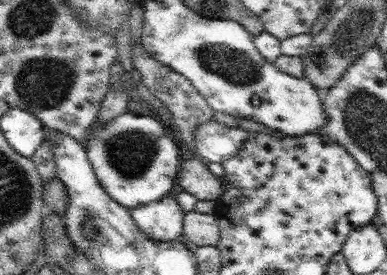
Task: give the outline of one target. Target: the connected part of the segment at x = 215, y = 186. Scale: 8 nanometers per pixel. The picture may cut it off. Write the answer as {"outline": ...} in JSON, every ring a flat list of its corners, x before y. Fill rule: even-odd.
{"outline":[[198,158,181,164,177,180,178,184,198,200,218,200,223,193,223,181,210,172,208,163]]}

